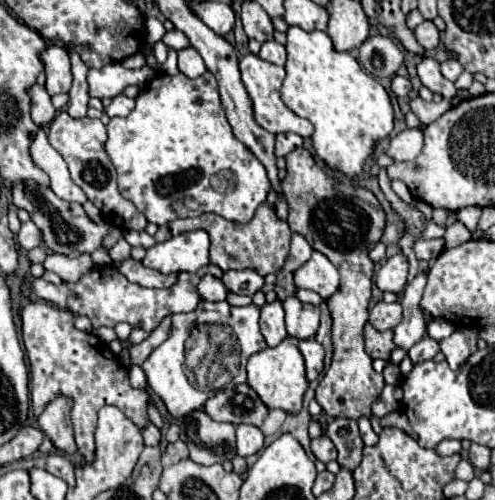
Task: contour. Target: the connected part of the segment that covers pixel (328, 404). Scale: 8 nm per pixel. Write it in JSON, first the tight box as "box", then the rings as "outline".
{"box":[282,147,386,419],"outline":[[[298,147],[292,153],[286,155],[286,163],[288,163],[288,175],[282,181],[282,191],[284,191],[284,199],[288,203],[288,225],[290,231],[300,233],[308,239],[308,243],[312,245],[314,251],[324,253],[334,267],[340,271],[340,287],[338,291],[326,301],[328,309],[332,313],[334,325],[332,325],[332,341],[334,341],[334,355],[332,355],[332,363],[330,369],[326,371],[326,375],[322,377],[322,381],[316,387],[316,401],[322,405],[322,409],[330,415],[330,417],[348,417],[348,419],[360,419],[360,417],[370,417],[372,415],[372,405],[380,399],[380,393],[384,389],[384,379],[380,373],[374,371],[372,367],[372,357],[364,351],[364,337],[362,337],[362,329],[368,321],[368,303],[370,303],[370,289],[372,289],[372,279],[370,275],[374,273],[374,263],[368,259],[368,251],[378,243],[386,217],[384,211],[378,203],[378,199],[360,187],[348,187],[342,183],[334,183],[314,161],[314,157],[304,149]]]}

